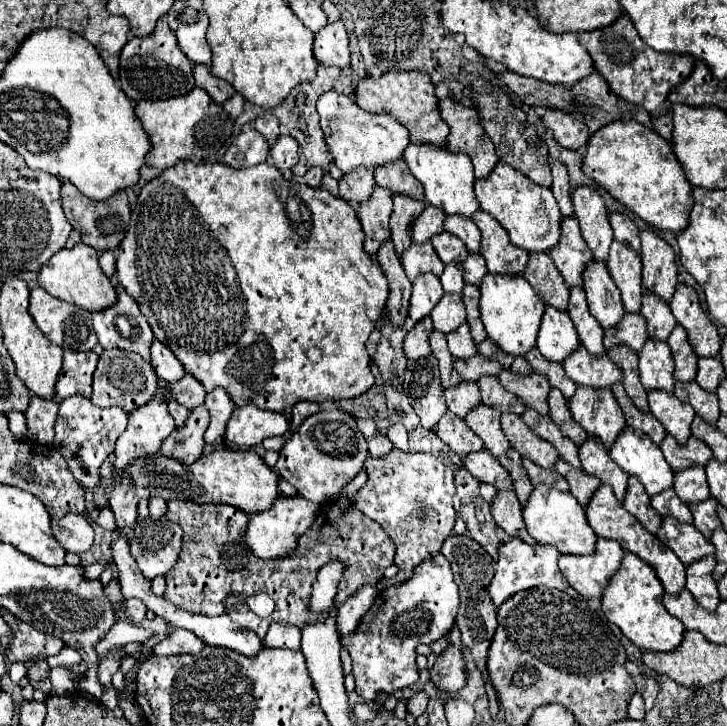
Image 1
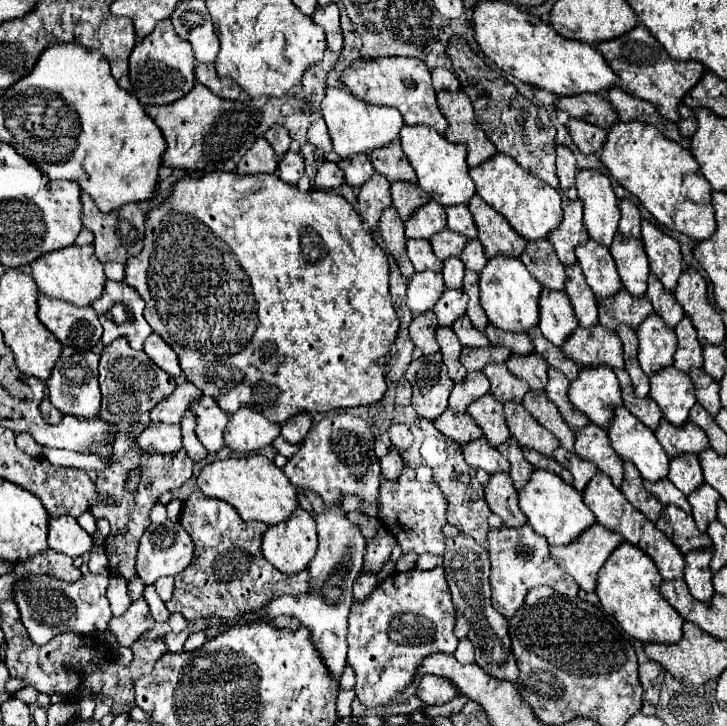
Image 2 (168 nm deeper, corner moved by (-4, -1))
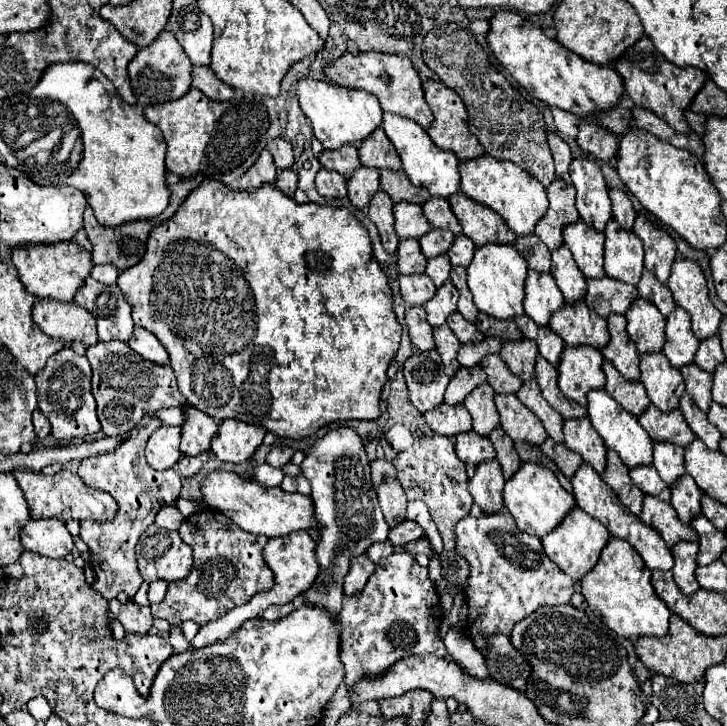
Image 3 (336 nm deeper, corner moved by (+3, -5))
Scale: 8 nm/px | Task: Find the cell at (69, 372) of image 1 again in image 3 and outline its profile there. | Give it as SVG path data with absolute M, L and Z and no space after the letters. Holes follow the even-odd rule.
M63 347L49 357L45 369L35 375L39 409L51 421L51 431L57 441L71 441L95 435L101 425L95 413L95 399L91 395L91 367L85 355L77 355L71 347Z

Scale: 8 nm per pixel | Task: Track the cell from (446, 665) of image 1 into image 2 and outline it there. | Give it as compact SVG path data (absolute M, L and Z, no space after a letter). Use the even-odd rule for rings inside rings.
M422 677L416 687L416 695L426 705L444 705L458 693L452 689L452 685L448 685L448 681L440 681L440 677Z

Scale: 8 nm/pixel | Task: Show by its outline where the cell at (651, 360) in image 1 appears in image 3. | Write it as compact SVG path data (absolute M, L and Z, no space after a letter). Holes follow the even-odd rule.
M639 297L625 317L627 333L631 341L637 345L639 355L659 353L661 345L665 345L665 317L659 313L659 309L653 307L653 303Z

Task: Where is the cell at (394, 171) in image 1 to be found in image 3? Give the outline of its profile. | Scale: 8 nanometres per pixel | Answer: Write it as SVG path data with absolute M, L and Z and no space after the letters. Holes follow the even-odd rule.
M377 129L359 145L359 159L365 167L375 167L379 171L401 171L401 159L397 157L393 143L389 141L389 137L385 137L383 129Z

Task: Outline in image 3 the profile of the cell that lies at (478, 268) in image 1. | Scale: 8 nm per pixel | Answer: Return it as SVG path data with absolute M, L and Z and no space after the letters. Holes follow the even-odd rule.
M457 235L455 237L455 243L451 245L451 249L447 251L451 263L455 267L467 267L471 261L473 261L473 255L475 255L475 245L469 237L465 235Z

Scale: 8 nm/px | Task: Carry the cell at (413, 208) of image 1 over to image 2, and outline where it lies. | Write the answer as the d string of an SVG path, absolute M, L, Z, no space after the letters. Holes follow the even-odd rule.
M396 181L392 183L392 205L400 213L400 217L406 221L420 205L426 205L430 201L428 193L424 193L418 185Z

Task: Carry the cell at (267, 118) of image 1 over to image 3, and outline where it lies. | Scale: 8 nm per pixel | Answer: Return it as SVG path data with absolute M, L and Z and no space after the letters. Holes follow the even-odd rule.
M281 137L273 139L273 141L267 143L267 151L273 155L275 165L279 167L279 171L283 171L283 169L293 165L293 147L291 147L289 141L285 141Z

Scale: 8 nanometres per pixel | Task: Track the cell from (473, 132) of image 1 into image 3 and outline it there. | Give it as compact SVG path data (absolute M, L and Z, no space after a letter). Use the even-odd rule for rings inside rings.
M425 81L423 91L425 91L425 99L427 99L427 103L429 103L429 107L435 115L435 121L427 129L433 143L437 143L441 149L453 151L461 161L469 161L469 159L485 155L485 149L477 141L477 137L473 137L467 129L467 111L465 111L465 105L463 105L461 97L453 89L445 87L441 81Z

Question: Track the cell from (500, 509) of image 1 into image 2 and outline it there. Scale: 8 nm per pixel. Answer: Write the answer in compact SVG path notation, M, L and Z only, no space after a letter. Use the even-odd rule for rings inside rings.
M496 471L494 475L490 475L490 481L484 487L484 497L486 503L490 505L490 509L494 513L498 513L504 521L504 525L508 527L522 527L524 521L524 513L518 507L518 491L512 485L512 479L508 477L508 473L500 473Z

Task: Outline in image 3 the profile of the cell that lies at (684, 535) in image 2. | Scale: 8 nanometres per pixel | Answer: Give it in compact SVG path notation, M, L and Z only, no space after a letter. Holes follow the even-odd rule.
M645 495L639 519L651 529L655 529L663 537L667 547L673 547L679 541L697 541L695 529L691 525L681 523L675 509L669 503L659 501L657 497Z

